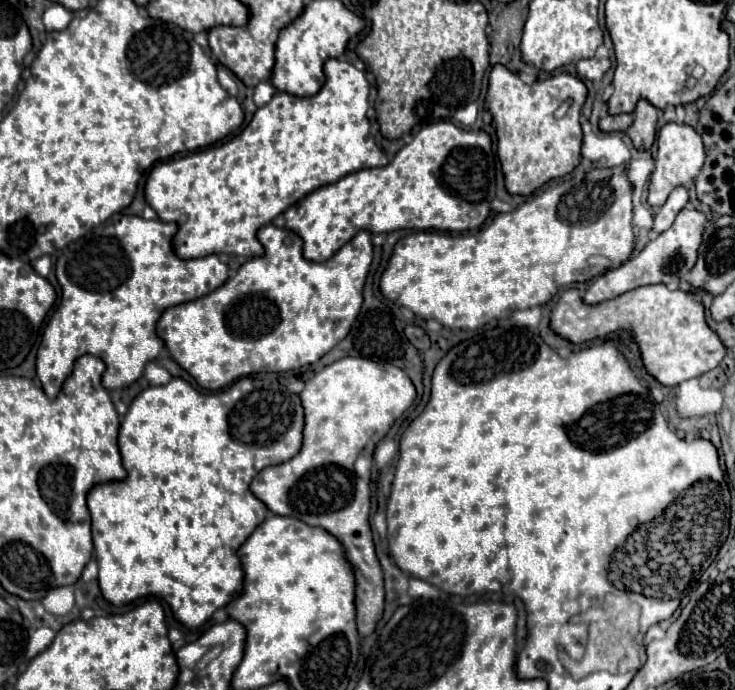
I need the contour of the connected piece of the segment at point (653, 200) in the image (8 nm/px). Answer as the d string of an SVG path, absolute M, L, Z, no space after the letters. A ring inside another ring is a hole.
M666 124L660 132L658 132L658 154L656 154L656 170L650 178L650 186L648 186L648 204L654 208L660 208L668 194L678 188L678 186L688 186L700 172L702 164L704 164L704 146L702 146L702 138L698 136L698 132L692 126L686 124Z

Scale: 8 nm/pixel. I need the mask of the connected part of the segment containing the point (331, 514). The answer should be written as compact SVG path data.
M342 358L338 362L328 364L310 378L300 392L300 400L304 404L304 440L300 452L276 466L268 466L258 472L250 484L252 494L266 504L266 508L278 516L292 516L308 526L318 526L338 538L344 558L348 560L354 580L356 580L356 622L360 636L368 636L374 632L382 608L384 608L384 580L378 558L374 554L372 532L368 524L370 514L370 466L372 466L372 452L378 440L386 436L390 426L402 412L414 402L416 390L410 378L392 364L374 362L370 358Z

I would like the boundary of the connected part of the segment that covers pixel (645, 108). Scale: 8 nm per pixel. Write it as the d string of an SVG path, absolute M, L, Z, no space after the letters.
M640 100L634 110L634 124L626 132L636 150L652 148L656 140L656 120L658 120L658 110L650 102Z

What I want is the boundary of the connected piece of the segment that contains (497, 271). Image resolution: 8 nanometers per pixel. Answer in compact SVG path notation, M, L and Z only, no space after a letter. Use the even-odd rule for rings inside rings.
M582 162L570 176L562 178L558 184L550 186L548 190L536 194L534 198L530 198L528 202L524 202L520 208L506 212L506 214L496 214L492 218L492 222L488 222L486 226L478 228L476 232L468 232L468 234L440 234L440 232L414 232L404 236L402 240L396 242L392 256L388 260L386 270L380 276L380 292L400 304L410 308L416 316L426 318L426 320L436 320L442 326L448 328L458 328L458 330L476 330L482 328L484 324L488 324L494 318L508 318L512 314L512 310L522 310L522 308L532 308L532 306L542 306L546 304L560 288L566 288L570 284L576 282L586 282L596 278L598 274L602 274L608 268L618 268L622 262L626 262L632 254L632 244L634 244L634 232L632 232L632 186L626 178L626 168L592 168L590 162Z

